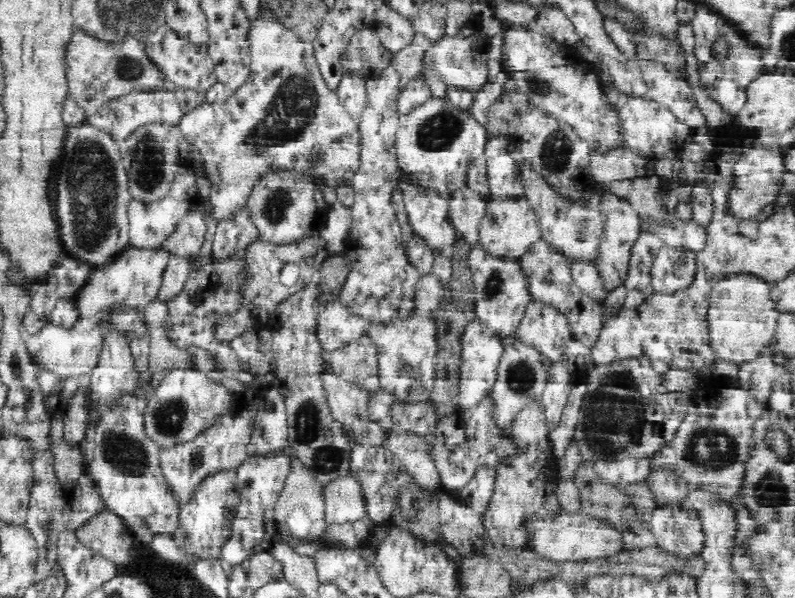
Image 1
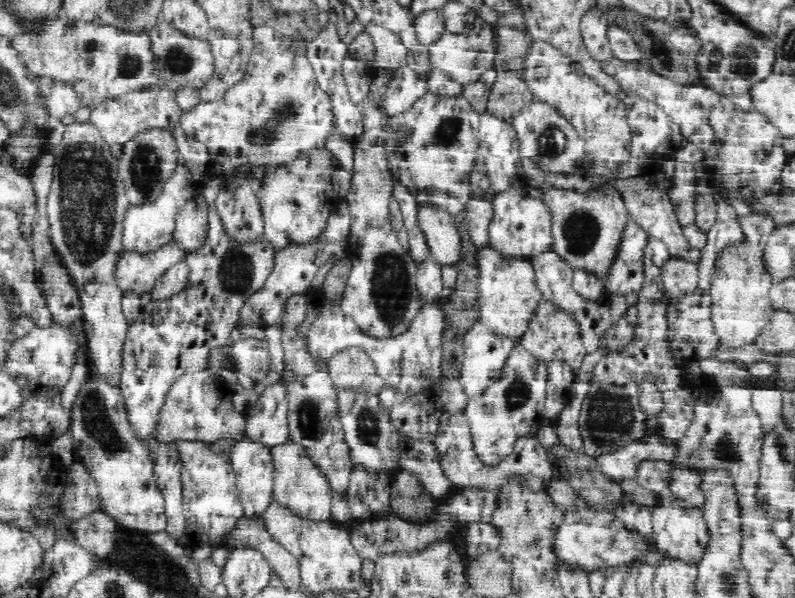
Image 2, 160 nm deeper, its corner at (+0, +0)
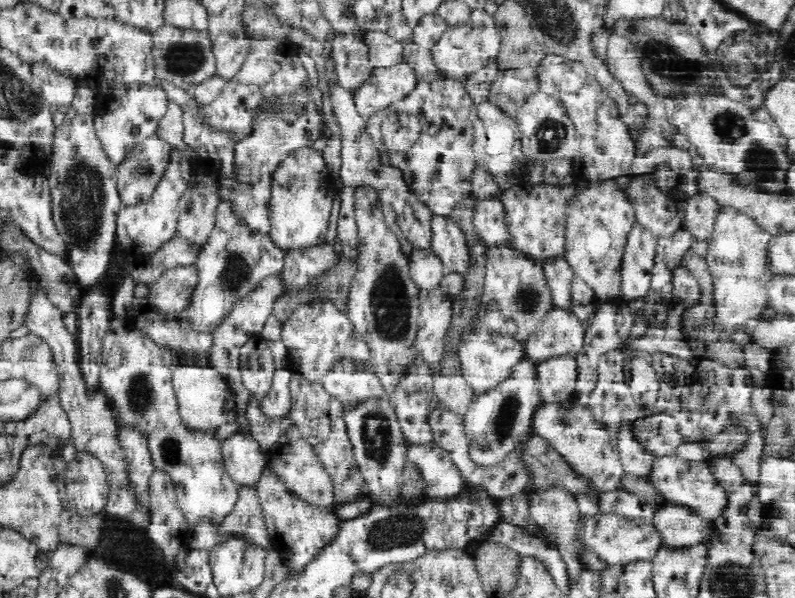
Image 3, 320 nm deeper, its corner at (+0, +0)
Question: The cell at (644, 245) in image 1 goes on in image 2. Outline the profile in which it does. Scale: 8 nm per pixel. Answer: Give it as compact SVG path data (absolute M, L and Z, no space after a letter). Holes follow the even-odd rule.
M647 236L644 246L643 283L637 290L637 309L639 320L633 340L625 346L624 352L606 354L600 359L600 364L592 371L591 390L581 402L579 414L579 431L583 438L582 455L598 458L604 454L612 454L624 446L630 446L634 442L640 442L646 436L659 436L667 440L677 441L685 431L686 426L693 417L693 405L688 398L688 392L682 396L684 380L680 370L676 368L670 354L666 354L665 342L665 304L670 299L665 295L661 285L659 270L664 259L670 258L663 240ZM664 338L664 340L662 340ZM616 380L616 384L614 384ZM650 380L652 384L658 384L664 398L664 408L658 416L646 413L640 408L640 392L638 386ZM626 382L626 384L624 384ZM630 382L630 384L628 384ZM620 384L620 386L618 386ZM680 384L680 386L678 386ZM682 388L682 390L680 390Z

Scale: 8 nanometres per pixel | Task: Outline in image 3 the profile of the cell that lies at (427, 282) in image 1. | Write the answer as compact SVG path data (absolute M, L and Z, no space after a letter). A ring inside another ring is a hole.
M431 249L412 252L410 257L410 274L417 287L426 292L440 287L444 276L443 264Z

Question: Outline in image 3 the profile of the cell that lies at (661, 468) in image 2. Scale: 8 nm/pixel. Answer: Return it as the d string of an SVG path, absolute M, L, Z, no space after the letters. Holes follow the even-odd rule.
M630 422L622 424L622 430L618 434L617 447L625 473L634 474L638 478L650 477L654 470L656 457L648 454L642 446L636 444L631 433Z

